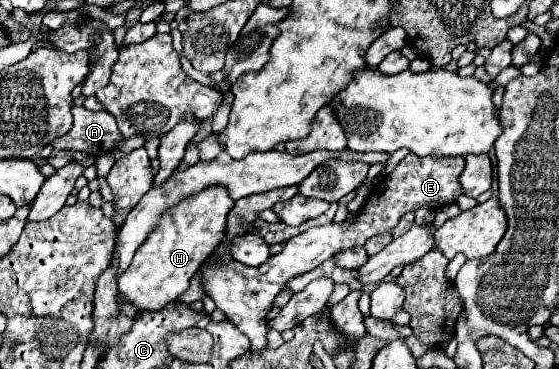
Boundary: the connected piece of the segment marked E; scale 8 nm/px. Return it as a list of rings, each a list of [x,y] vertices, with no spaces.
[[[408,154],[380,182],[380,186],[368,194],[368,200],[362,206],[362,210],[358,212],[354,222],[326,224],[326,226],[306,230],[300,236],[290,238],[286,242],[286,248],[280,254],[270,256],[266,260],[266,264],[262,264],[262,266],[250,268],[250,266],[238,264],[236,260],[226,262],[226,264],[222,264],[220,260],[212,260],[206,268],[202,268],[202,290],[216,302],[216,308],[220,308],[226,314],[226,318],[234,326],[238,326],[240,332],[244,332],[250,338],[254,352],[264,350],[266,332],[268,332],[266,314],[272,306],[274,296],[284,288],[286,280],[316,268],[324,260],[332,258],[334,254],[340,254],[354,246],[364,246],[370,236],[390,232],[406,212],[414,212],[418,208],[438,210],[446,204],[456,202],[456,198],[462,194],[462,186],[458,182],[462,170],[464,170],[462,156],[418,158],[414,154]]]

